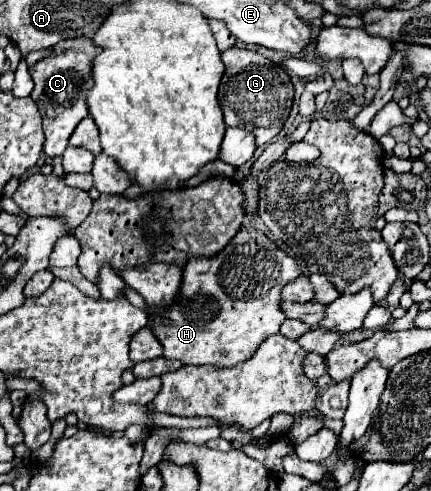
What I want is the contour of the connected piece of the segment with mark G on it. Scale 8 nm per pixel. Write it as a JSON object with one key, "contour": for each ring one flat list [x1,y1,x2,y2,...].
{"contour":[[230,48,222,52,222,62,226,66,226,72,220,82,218,98,224,112,224,122,226,126,238,126,252,132,256,136,256,144,264,146,278,136,286,118,290,116,294,102,294,84,282,66,270,62,254,50]]}

